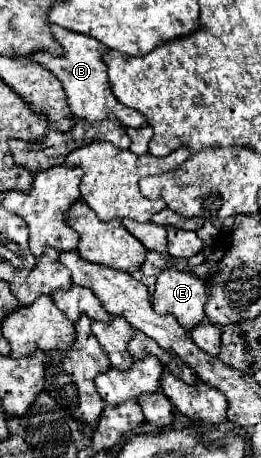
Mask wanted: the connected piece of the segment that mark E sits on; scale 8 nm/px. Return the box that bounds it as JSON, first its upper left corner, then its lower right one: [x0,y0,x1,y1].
[153,268,207,330]

